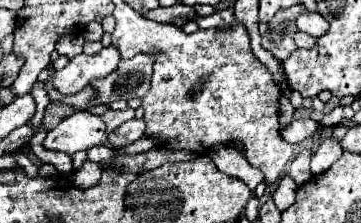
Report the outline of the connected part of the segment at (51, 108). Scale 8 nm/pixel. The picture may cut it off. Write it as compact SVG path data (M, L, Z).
M50 102L46 106L46 112L44 112L44 118L42 118L42 128L46 132L50 132L50 128L56 128L64 118L68 118L72 112L78 112L80 108L76 106L68 106L64 102Z

